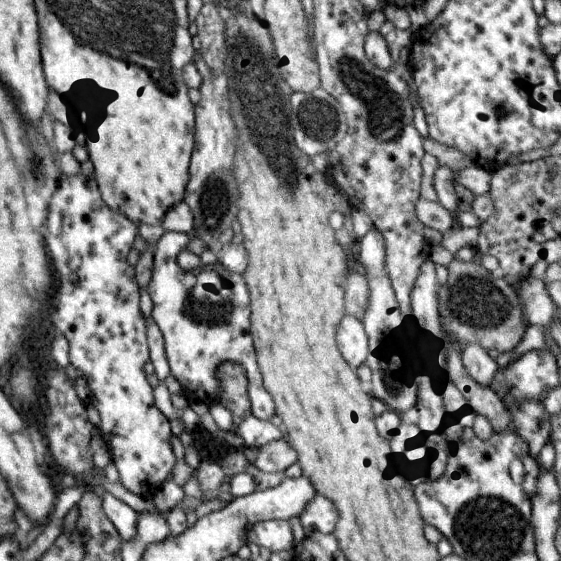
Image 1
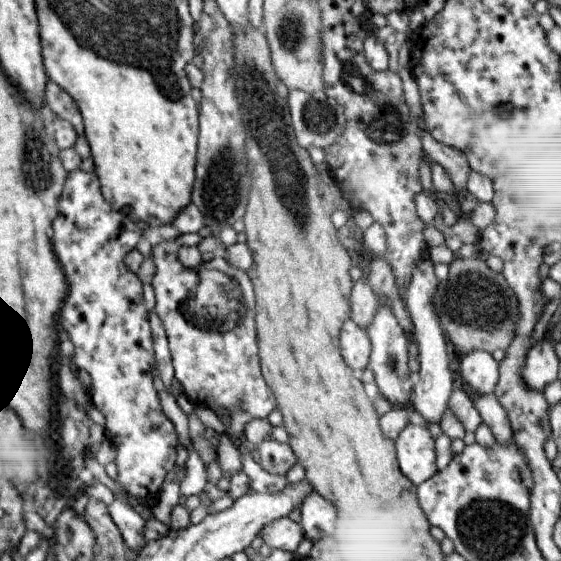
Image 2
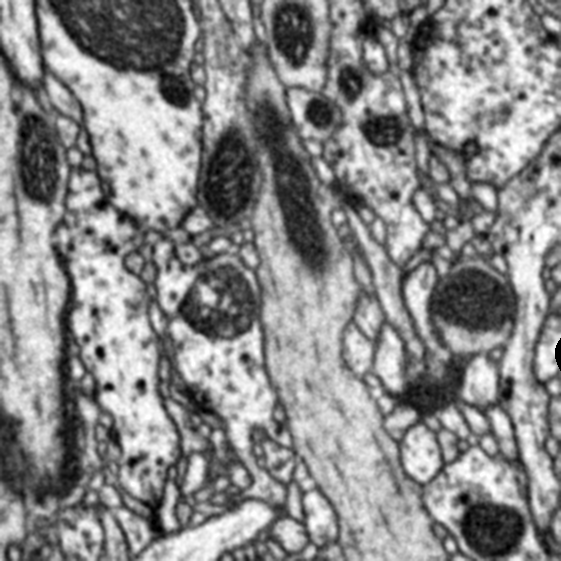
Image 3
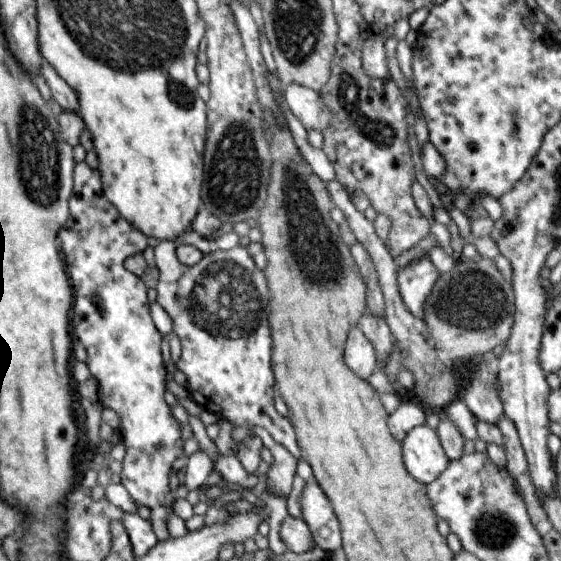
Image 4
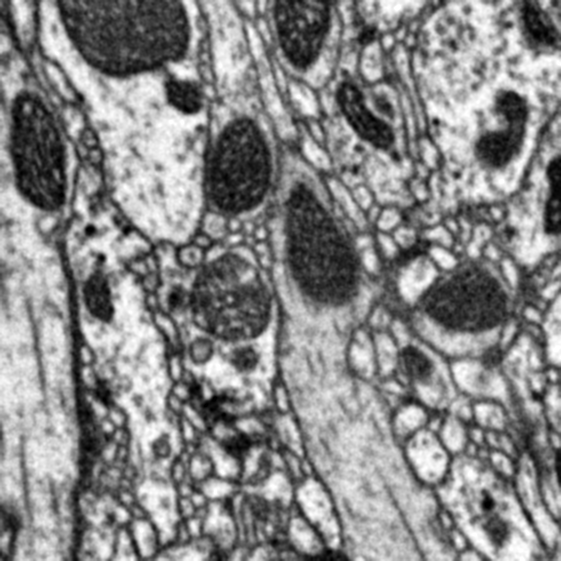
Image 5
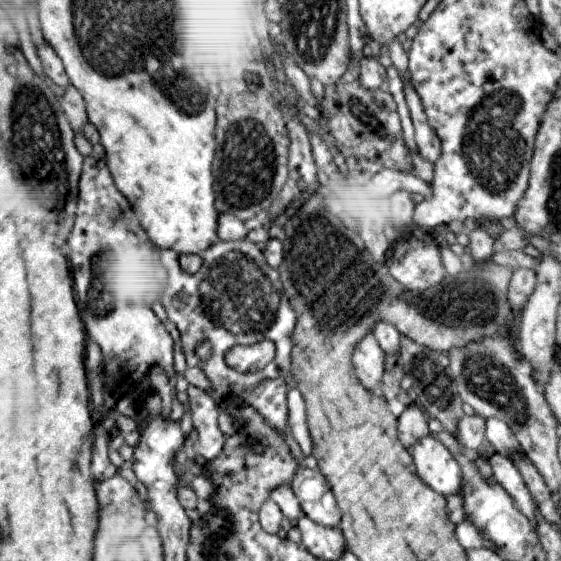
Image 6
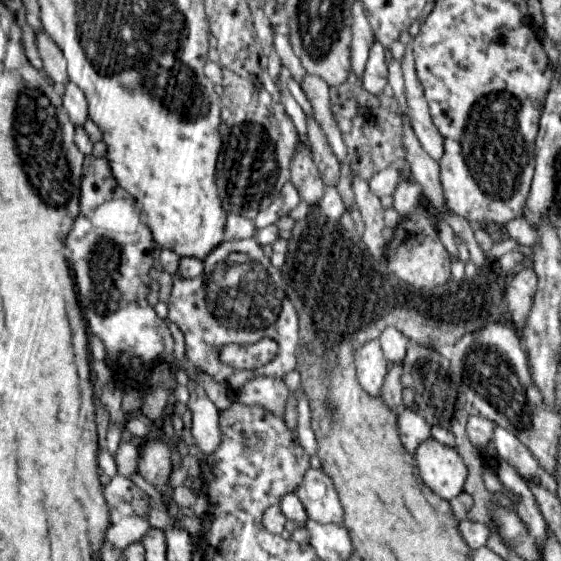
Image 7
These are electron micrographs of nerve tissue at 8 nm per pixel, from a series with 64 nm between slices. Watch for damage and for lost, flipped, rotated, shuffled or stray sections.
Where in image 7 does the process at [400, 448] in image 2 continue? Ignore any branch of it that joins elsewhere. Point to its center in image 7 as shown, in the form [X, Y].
[440, 467]

